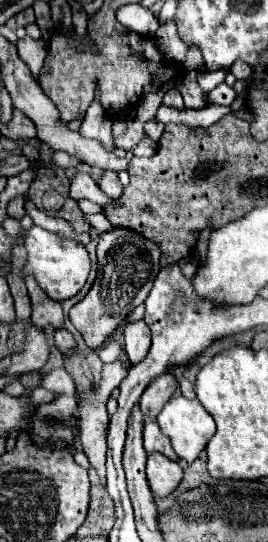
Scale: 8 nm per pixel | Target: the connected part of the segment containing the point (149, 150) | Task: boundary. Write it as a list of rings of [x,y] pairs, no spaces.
[[[144,137],[144,139],[132,149],[132,153],[134,153],[136,157],[150,157],[150,155],[154,155],[154,151],[156,151],[156,143],[154,143],[152,139],[148,139],[148,137]]]

